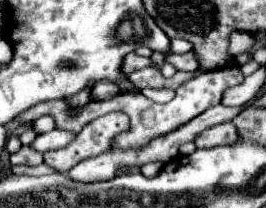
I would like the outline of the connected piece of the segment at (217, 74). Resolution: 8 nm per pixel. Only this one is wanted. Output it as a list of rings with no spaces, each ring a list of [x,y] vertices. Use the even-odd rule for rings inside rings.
[[[223,67],[223,69],[215,69],[215,71],[207,71],[187,83],[183,83],[179,89],[177,89],[177,95],[173,101],[161,105],[161,103],[155,103],[151,99],[147,99],[143,93],[119,93],[107,101],[93,101],[93,105],[87,105],[81,113],[77,113],[75,117],[69,117],[67,115],[67,103],[61,99],[61,101],[45,101],[41,105],[35,105],[33,109],[27,109],[27,113],[21,113],[21,117],[17,117],[19,123],[31,123],[31,121],[37,121],[39,117],[43,115],[51,115],[55,119],[55,127],[57,129],[63,129],[63,131],[71,131],[71,133],[79,133],[81,127],[89,121],[93,121],[95,117],[99,115],[105,115],[109,111],[125,111],[129,117],[131,117],[131,129],[125,131],[125,133],[119,133],[115,139],[113,139],[113,145],[111,147],[119,147],[119,149],[143,149],[145,145],[149,145],[149,141],[157,139],[159,135],[165,135],[165,133],[171,133],[173,129],[179,129],[181,125],[189,123],[193,117],[197,117],[199,113],[207,111],[209,107],[213,105],[219,105],[221,103],[221,97],[225,93],[225,89],[229,87],[235,87],[239,83],[243,83],[243,75],[237,67]]]

